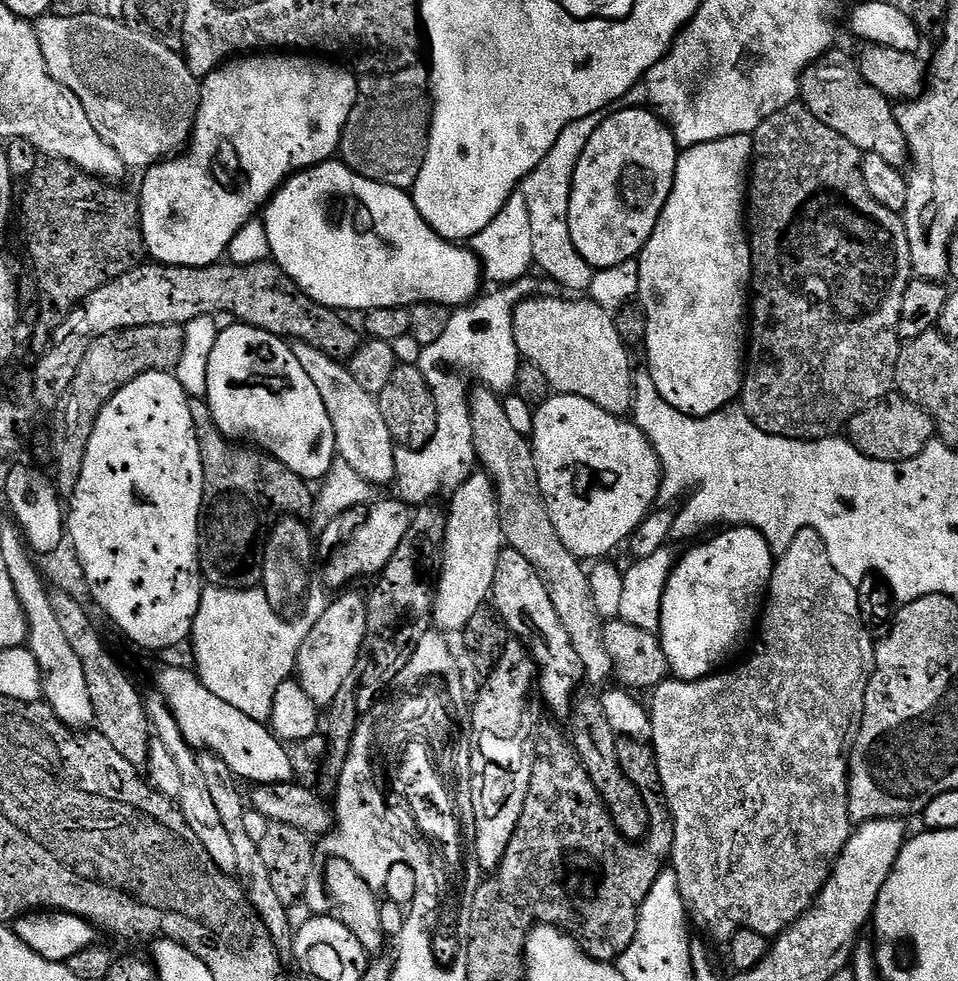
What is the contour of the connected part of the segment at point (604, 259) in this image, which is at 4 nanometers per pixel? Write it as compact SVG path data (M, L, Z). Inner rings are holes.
M621 107L601 119L598 130L586 142L586 150L582 150L582 158L578 158L568 215L570 238L593 269L618 266L639 257L672 193L677 155L672 131L647 107Z

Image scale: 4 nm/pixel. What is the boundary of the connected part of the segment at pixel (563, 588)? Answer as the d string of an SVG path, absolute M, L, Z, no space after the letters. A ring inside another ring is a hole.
M487 386L477 389L477 392L475 389L471 393L468 402L474 430L474 450L479 467L488 473L496 488L504 543L518 550L518 554L525 556L530 566L538 570L538 578L542 578L546 594L550 594L550 602L554 602L554 611L566 629L566 634L570 634L570 642L574 642L578 658L582 658L587 683L604 684L608 679L611 681L614 673L610 654L606 654L605 621L600 618L594 606L589 573L585 565L574 554L570 554L566 546L562 546L562 538L558 538L558 530L554 530L554 522L550 522L550 514L538 486L538 470L534 466L529 437L518 434L518 430L510 426L503 399L499 395L496 397L497 393L493 389Z

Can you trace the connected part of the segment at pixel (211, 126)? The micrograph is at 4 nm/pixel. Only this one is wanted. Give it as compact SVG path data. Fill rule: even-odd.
M248 54L243 58L236 58L231 62L221 64L216 71L203 77L200 85L200 105L196 115L196 125L186 151L167 160L161 160L158 164L153 164L148 171L143 173L144 185L141 186L140 192L138 191L140 229L144 235L144 246L147 255L155 263L168 264L171 268L205 268L211 264L221 263L225 259L234 234L238 234L238 230L242 230L242 226L246 226L246 222L253 220L268 201L276 195L276 191L284 185L284 181L289 176L302 172L305 168L313 168L316 164L323 164L325 160L333 159L337 155L342 130L358 102L357 77L347 67L344 69L339 66L344 67L339 63L329 62L324 58L313 58L308 54ZM219 156L224 159L224 184L219 184L215 174L212 173L212 163Z

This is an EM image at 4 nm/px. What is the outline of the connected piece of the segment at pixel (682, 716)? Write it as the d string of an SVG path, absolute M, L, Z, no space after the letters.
M813 528L798 530L788 549L779 553L762 605L762 615L758 620L759 632L756 649L745 662L744 668L736 668L733 672L720 670L702 680L663 680L657 688L651 689L652 704L647 705L648 716L652 720L650 747L656 753L660 784L674 820L670 868L676 873L684 907L690 913L695 927L697 924L705 928L710 939L723 942L730 941L738 931L756 931L769 938L779 936L794 921L802 918L802 914L809 912L818 894L826 886L836 859L842 854L854 831L853 822L848 816L848 758L852 751L853 737L864 716L866 686L876 667L876 644L862 622L857 585L846 582L846 578L834 570L834 562L830 562L830 554L826 554L826 542L822 542L818 530Z

